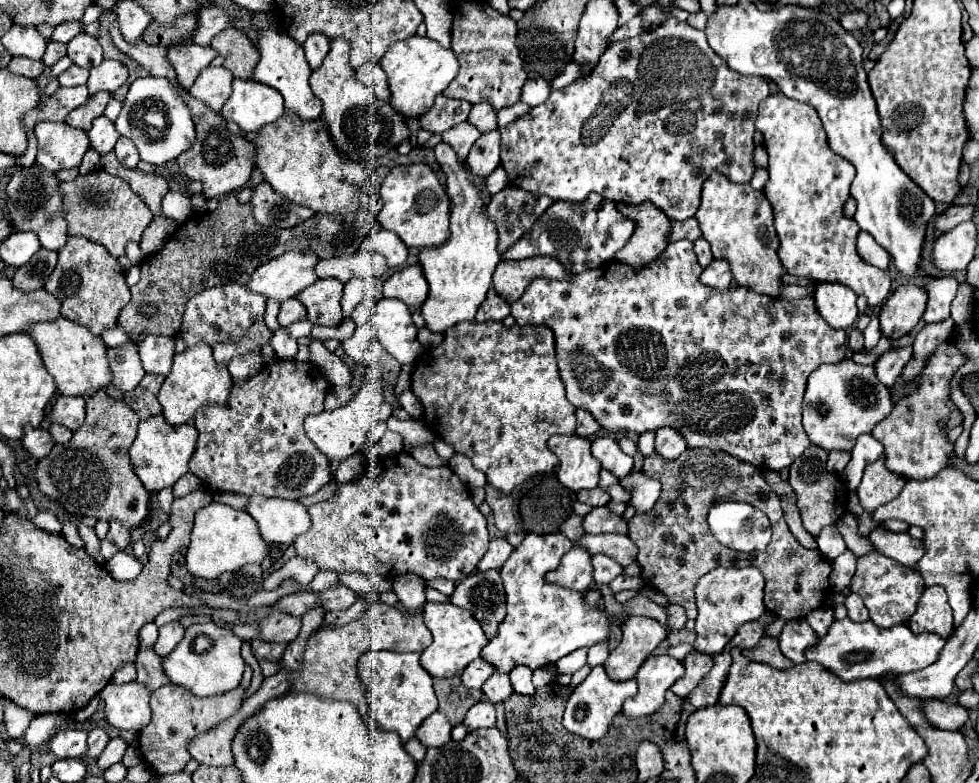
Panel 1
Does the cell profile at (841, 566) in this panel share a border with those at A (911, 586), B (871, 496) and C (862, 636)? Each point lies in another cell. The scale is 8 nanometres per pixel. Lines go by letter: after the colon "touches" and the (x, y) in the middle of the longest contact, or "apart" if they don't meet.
A: touches (854, 573)
B: apart
C: apart

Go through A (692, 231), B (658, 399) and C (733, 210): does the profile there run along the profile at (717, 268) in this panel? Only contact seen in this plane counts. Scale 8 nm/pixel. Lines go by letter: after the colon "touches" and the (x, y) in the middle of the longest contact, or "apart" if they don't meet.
A: apart
B: touches (708, 285)
C: touches (728, 264)

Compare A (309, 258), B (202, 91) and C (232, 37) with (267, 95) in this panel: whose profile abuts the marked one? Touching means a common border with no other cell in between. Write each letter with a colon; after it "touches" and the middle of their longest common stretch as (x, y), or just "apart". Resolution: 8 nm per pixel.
A: apart
B: touches (229, 95)
C: touches (242, 79)

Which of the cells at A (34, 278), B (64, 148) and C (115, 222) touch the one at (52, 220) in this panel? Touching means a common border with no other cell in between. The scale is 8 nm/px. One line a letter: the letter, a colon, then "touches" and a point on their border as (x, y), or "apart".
A: touches (50, 249)
B: touches (44, 167)
C: touches (63, 209)

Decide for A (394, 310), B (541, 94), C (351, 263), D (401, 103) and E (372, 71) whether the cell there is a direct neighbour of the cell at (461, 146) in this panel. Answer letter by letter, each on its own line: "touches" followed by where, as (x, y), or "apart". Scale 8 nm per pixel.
A: apart
B: apart
C: apart
D: apart
E: apart

